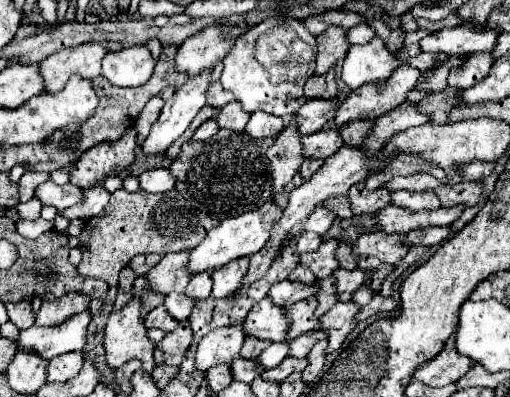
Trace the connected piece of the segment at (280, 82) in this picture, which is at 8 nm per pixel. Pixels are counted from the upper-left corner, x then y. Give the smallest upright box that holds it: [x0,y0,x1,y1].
[220,19,316,117]

